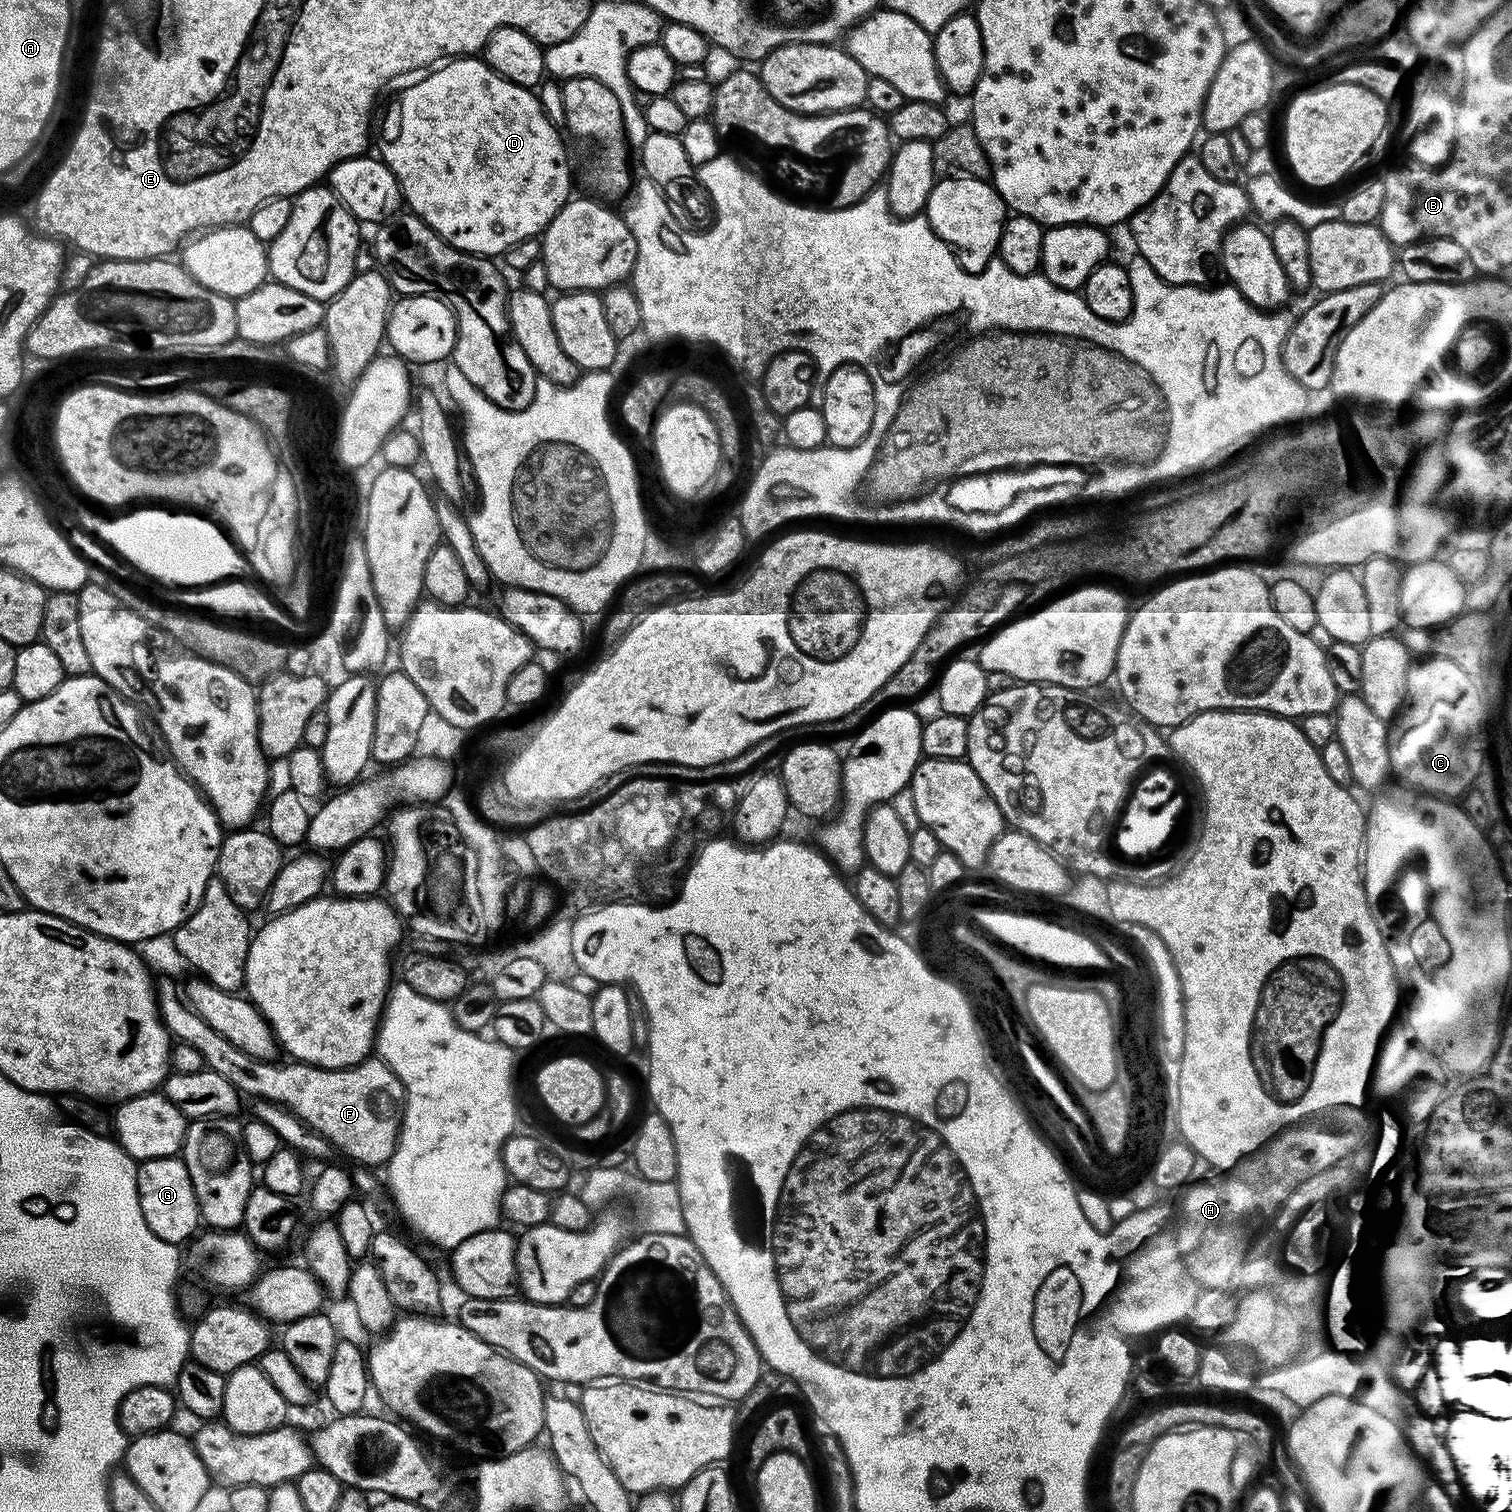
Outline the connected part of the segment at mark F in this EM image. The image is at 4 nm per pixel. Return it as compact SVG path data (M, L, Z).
M179 999L163 1001L162 1019L169 1033L179 1043L194 1046L198 1054L202 1054L204 1068L214 1074L222 1074L226 1082L230 1082L237 1092L245 1097L254 1096L257 1101L268 1101L280 1105L288 1113L292 1113L301 1123L308 1126L316 1134L329 1141L338 1153L345 1152L357 1165L387 1165L394 1154L396 1142L400 1138L400 1117L404 1112L404 1083L397 1078L389 1064L379 1058L369 1058L353 1068L317 1068L314 1064L287 1062L280 1064L276 1060L259 1060L234 1046L234 1042L226 1042L210 1022L206 1022L192 1008L185 1006Z

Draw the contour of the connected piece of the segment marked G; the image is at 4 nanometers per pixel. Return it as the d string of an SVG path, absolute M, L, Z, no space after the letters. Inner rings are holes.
M180 1156L143 1161L136 1170L136 1185L142 1218L146 1218L146 1226L150 1226L150 1230L154 1230L158 1238L180 1246L197 1235L202 1224L200 1207L194 1186L190 1182L190 1170L186 1170Z

